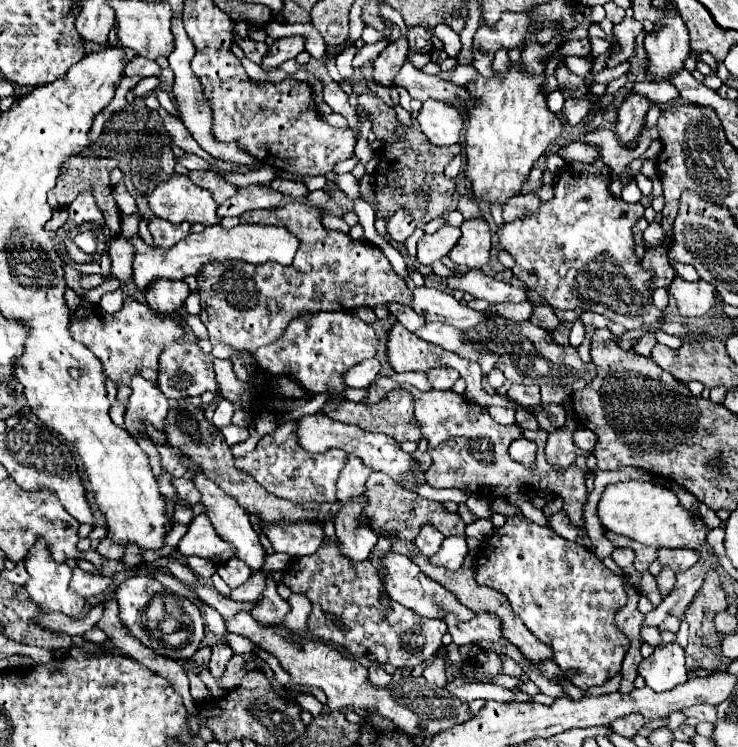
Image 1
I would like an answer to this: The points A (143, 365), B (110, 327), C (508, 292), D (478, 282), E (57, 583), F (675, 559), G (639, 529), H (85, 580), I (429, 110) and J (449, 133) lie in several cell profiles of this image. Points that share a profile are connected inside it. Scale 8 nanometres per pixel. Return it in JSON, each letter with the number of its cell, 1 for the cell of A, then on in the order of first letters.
{"A":1,"B":1,"C":2,"D":2,"E":3,"F":4,"G":5,"H":6,"I":7,"J":7}

